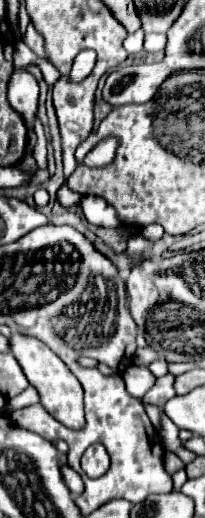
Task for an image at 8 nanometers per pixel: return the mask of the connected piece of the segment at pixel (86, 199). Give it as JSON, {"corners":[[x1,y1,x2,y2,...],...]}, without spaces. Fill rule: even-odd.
{"corners":[[83,196,80,202,82,212,90,224,104,226,104,228,116,228,120,222,116,220,116,212,112,212,112,206,108,206,102,198,98,196]]}

